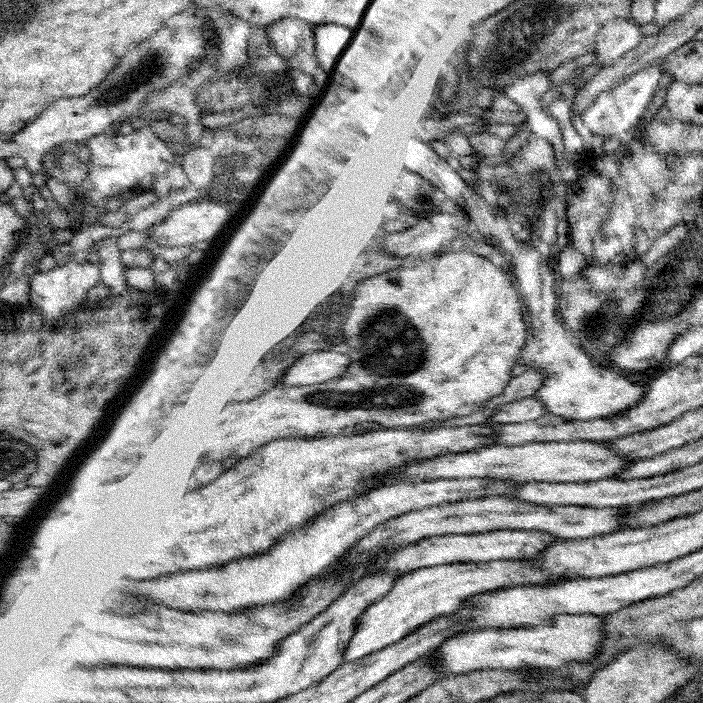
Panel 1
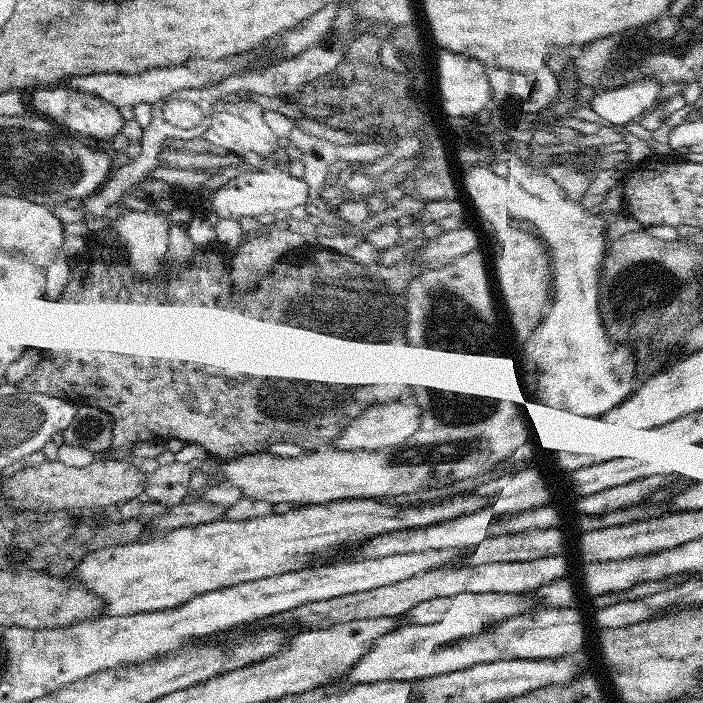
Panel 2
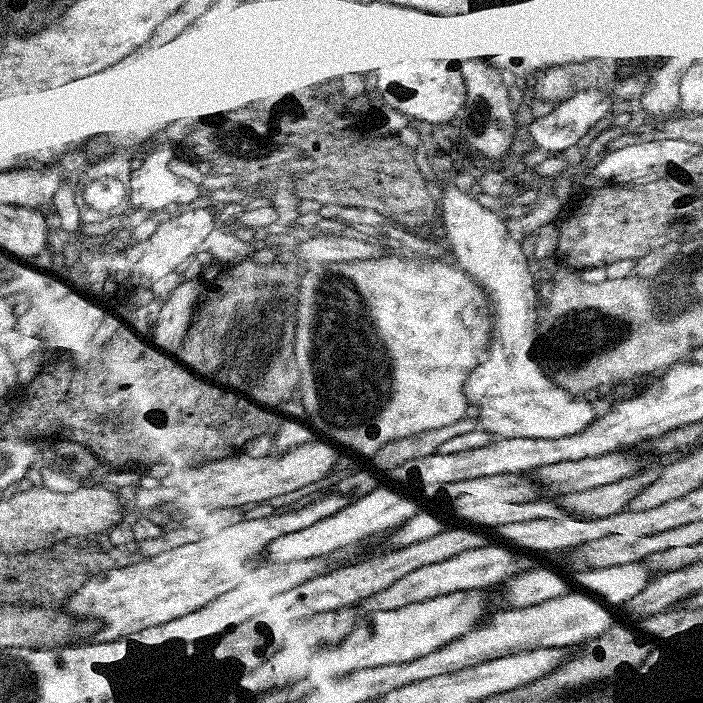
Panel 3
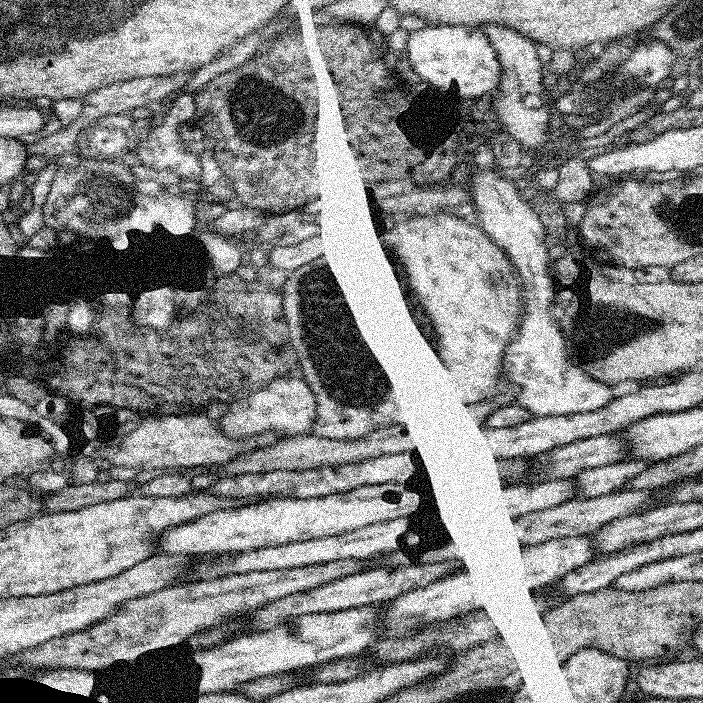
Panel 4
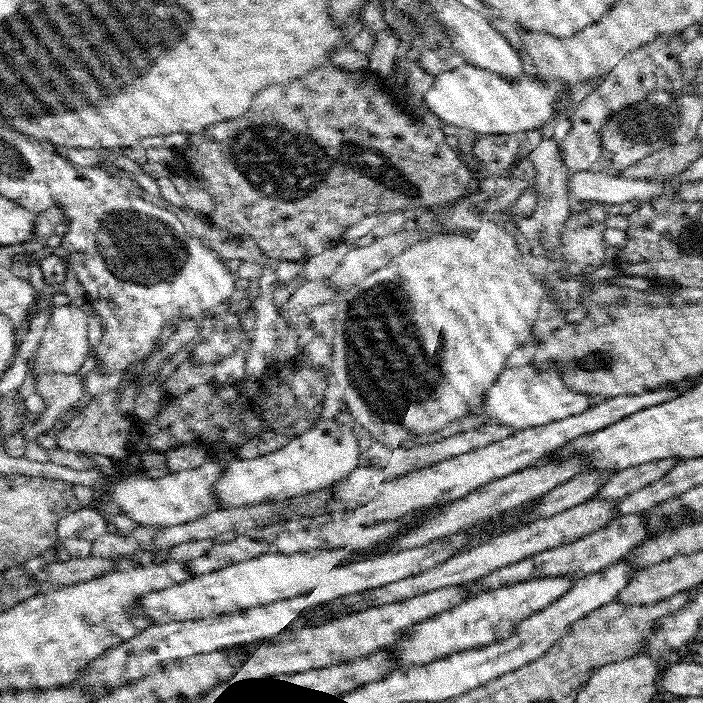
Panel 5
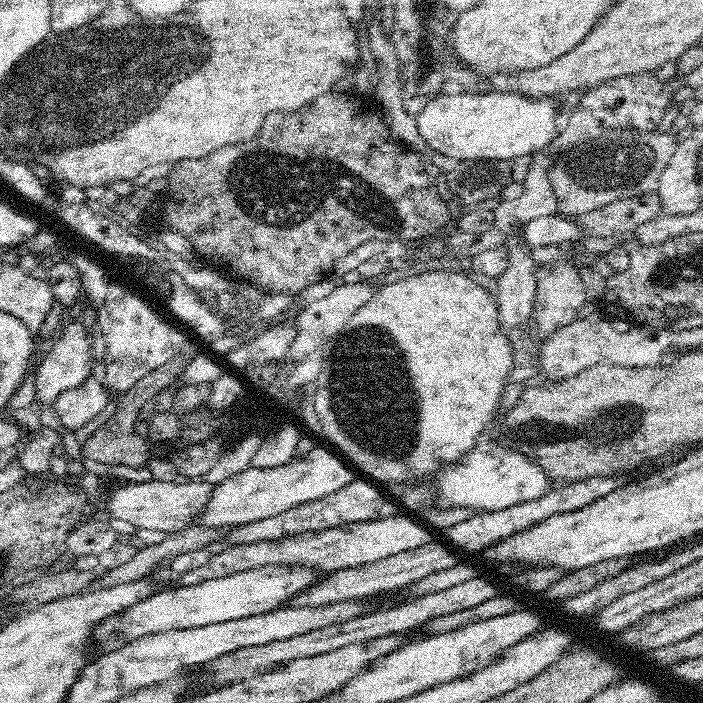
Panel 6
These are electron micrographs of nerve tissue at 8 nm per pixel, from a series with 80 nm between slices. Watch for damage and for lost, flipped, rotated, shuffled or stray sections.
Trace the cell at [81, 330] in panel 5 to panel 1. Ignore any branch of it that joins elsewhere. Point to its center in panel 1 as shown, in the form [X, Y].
[58, 294]

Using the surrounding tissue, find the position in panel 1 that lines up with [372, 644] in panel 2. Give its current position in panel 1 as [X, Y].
[347, 628]

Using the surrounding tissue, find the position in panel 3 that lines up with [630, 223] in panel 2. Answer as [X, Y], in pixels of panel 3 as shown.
[562, 272]

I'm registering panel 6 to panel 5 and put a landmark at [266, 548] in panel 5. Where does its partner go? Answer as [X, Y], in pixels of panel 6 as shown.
[273, 556]

